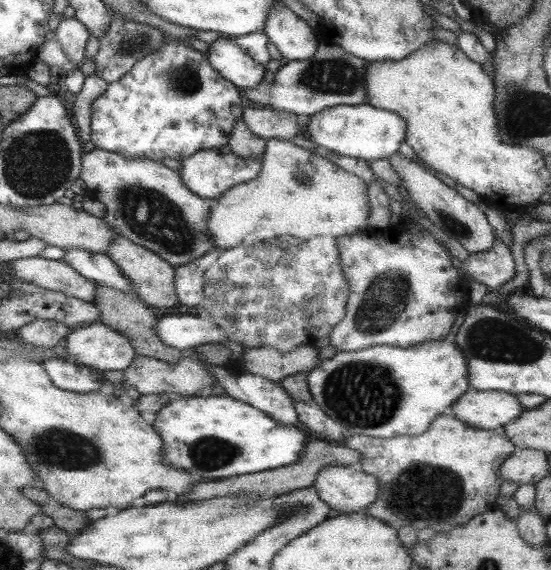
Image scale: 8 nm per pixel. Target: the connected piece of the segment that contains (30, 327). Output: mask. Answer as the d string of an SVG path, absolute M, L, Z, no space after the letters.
M41 319L20 328L16 334L27 345L50 350L61 340L65 340L71 330L71 327L61 321Z

